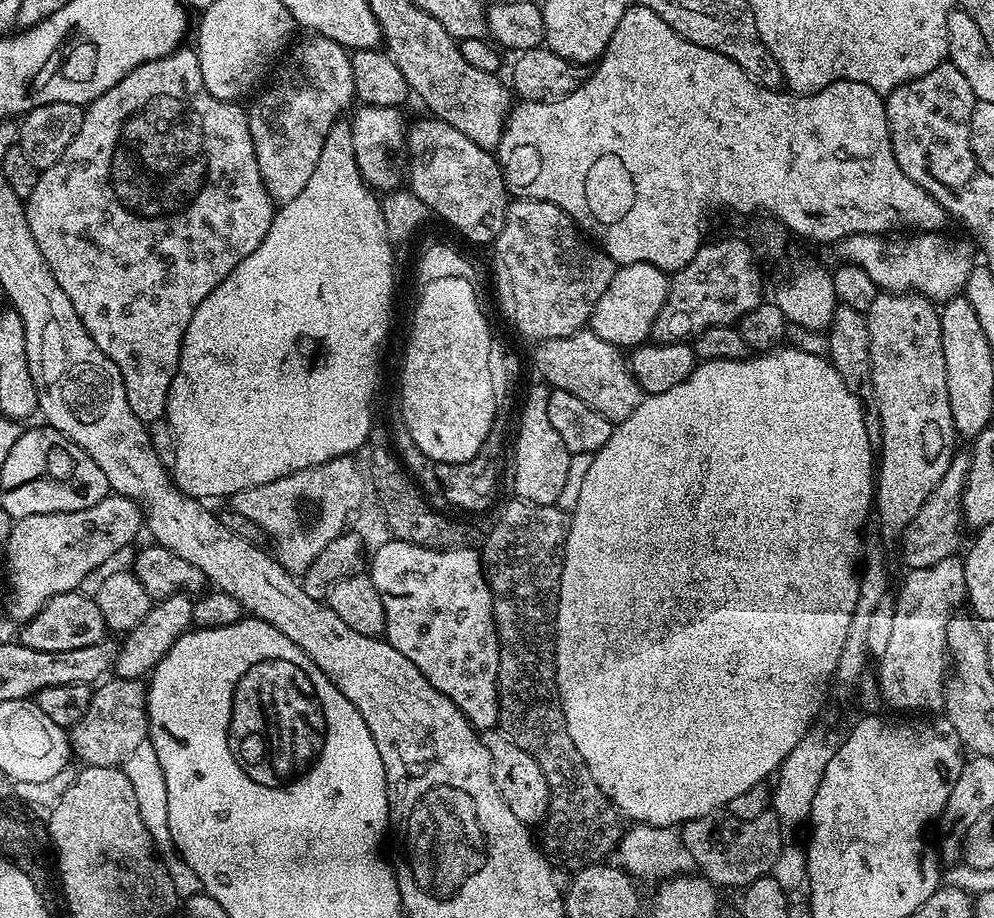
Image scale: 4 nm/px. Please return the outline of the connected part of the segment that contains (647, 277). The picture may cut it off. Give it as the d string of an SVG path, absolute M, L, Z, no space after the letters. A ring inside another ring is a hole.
M646 262L619 265L614 278L610 278L610 286L606 286L606 294L602 294L598 306L594 306L590 321L592 332L621 350L631 350L645 343L668 297L669 283L667 273L658 266Z

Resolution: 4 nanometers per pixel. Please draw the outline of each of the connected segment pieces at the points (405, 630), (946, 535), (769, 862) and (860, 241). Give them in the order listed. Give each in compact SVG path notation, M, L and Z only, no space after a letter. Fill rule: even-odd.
M395 538L370 556L370 575L386 610L384 636L483 734L500 723L500 633L482 556L475 547L423 548Z
M960 450L953 455L948 473L942 478L942 482L938 482L938 486L931 491L929 498L926 498L918 514L903 532L898 547L900 547L900 554L907 569L925 569L926 566L937 565L938 562L955 556L961 551L960 539L966 531L962 498L971 462L971 455L967 451Z
M717 810L702 814L702 818L687 820L679 829L679 834L686 850L690 850L690 858L699 875L721 889L743 890L759 876L771 873L780 848L786 843L785 833L780 830L772 832L774 824L768 819L767 815L762 815L753 820L739 820L728 815L727 811Z
M940 232L900 234L895 238L854 234L839 241L839 248L839 259L864 268L877 289L885 292L916 292L933 302L943 302L961 295L974 267L974 261L968 257L967 250L947 240Z

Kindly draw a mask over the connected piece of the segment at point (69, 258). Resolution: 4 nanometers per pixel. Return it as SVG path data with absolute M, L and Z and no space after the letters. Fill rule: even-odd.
M181 46L168 56L140 64L84 108L82 127L78 134L74 134L74 142L66 146L66 154L62 154L54 166L41 171L38 186L34 186L34 194L30 194L26 201L30 234L34 234L34 242L38 242L38 250L42 250L46 266L50 266L50 274L54 274L58 286L66 290L66 298L70 298L74 310L78 310L78 318L82 318L82 326L86 326L90 338L94 338L98 350L118 366L126 386L126 402L138 419L145 422L159 420L168 411L170 386L178 370L186 326L190 326L194 310L198 310L202 301L230 275L242 258L260 245L272 225L274 201L258 170L247 111L240 106L211 96L202 80L195 47Z

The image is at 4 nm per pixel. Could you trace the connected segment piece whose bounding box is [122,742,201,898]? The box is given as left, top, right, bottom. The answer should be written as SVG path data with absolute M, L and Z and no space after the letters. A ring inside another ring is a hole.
M146 742L137 746L122 767L126 778L130 778L130 786L134 789L138 814L142 814L142 823L150 834L156 855L163 860L164 868L170 874L170 882L174 882L177 897L197 895L201 891L198 874L194 874L194 870L186 866L186 862L180 857L180 851L174 846L174 838L170 838L170 810L166 810L166 774L162 774L162 766L158 762L158 754L152 743Z

